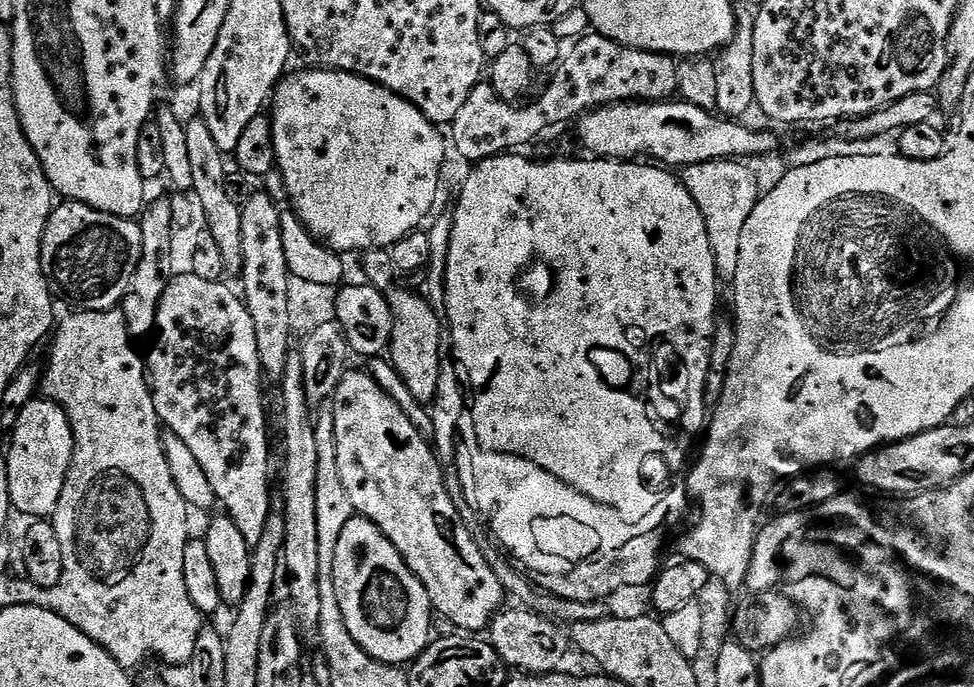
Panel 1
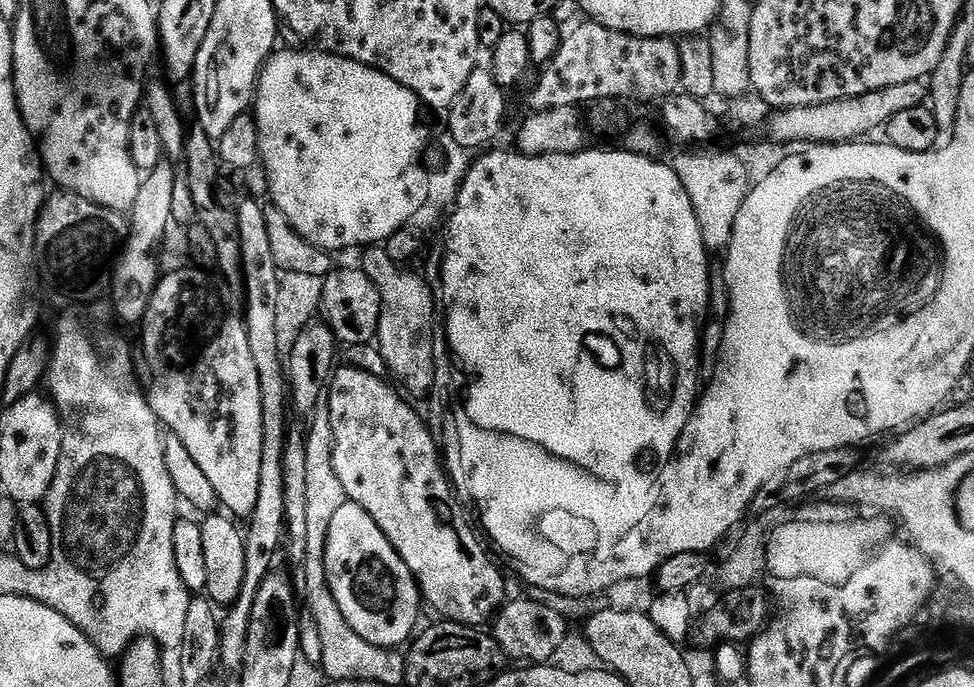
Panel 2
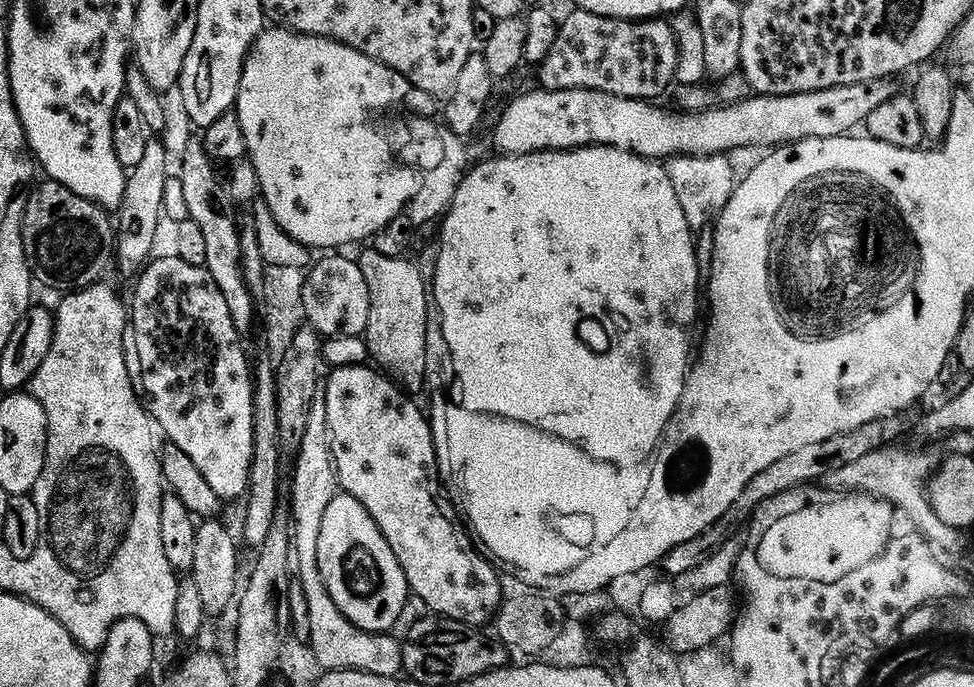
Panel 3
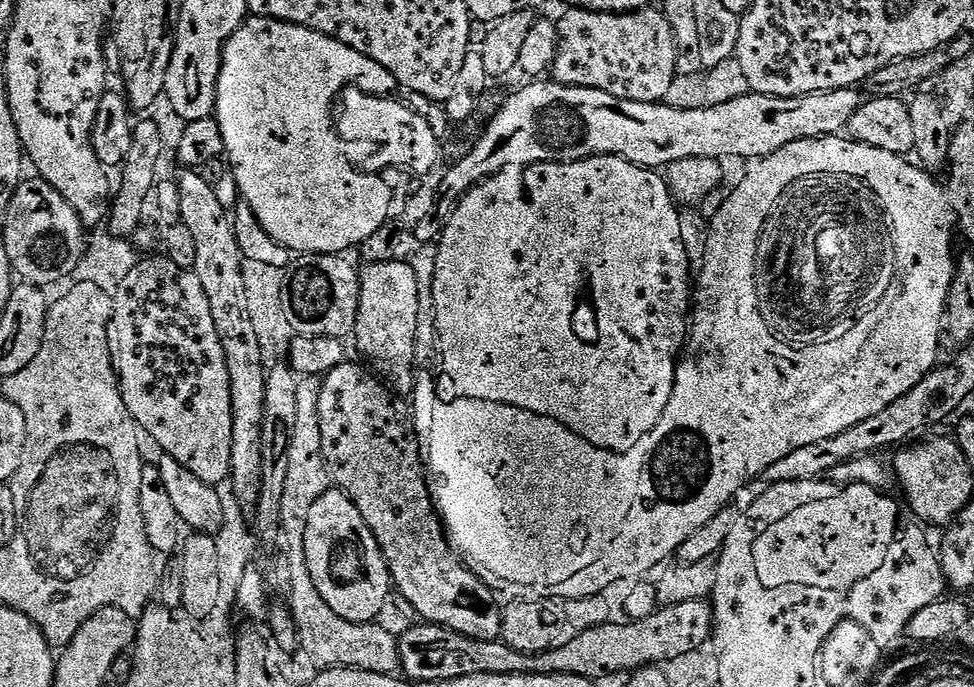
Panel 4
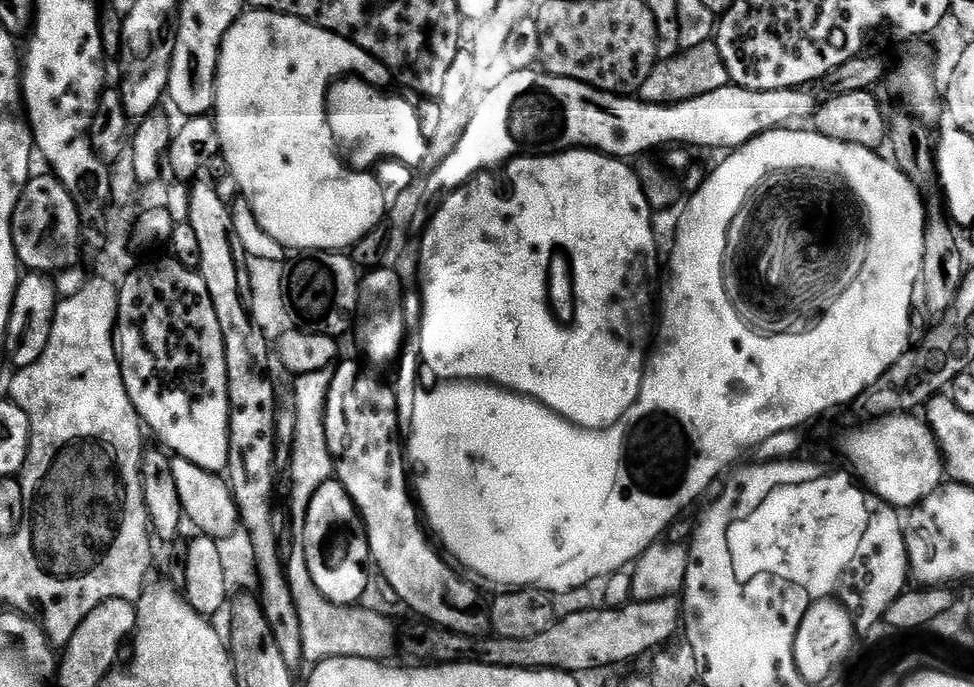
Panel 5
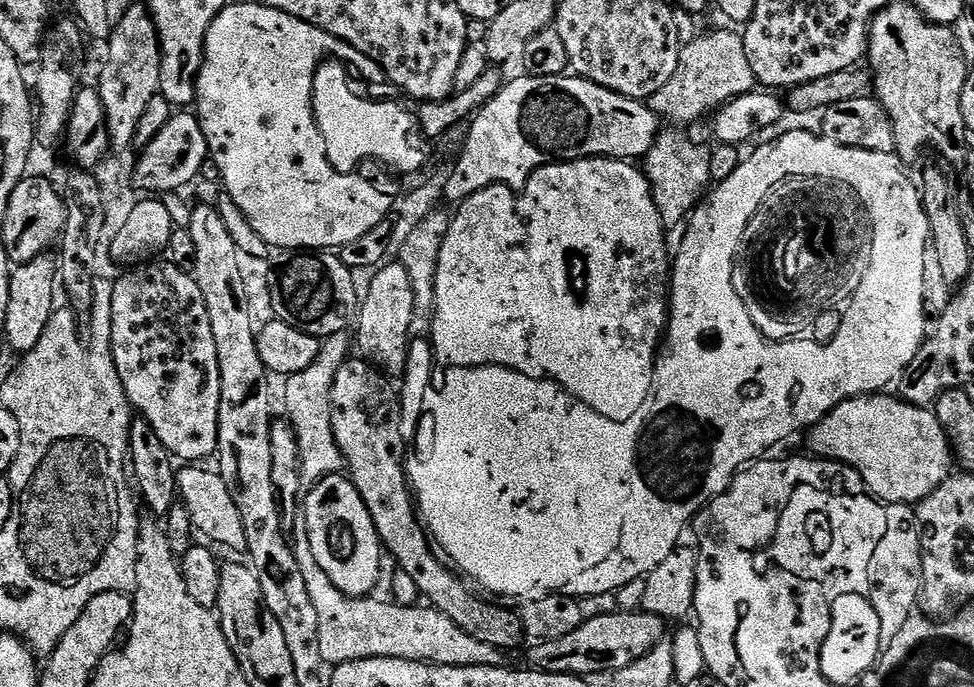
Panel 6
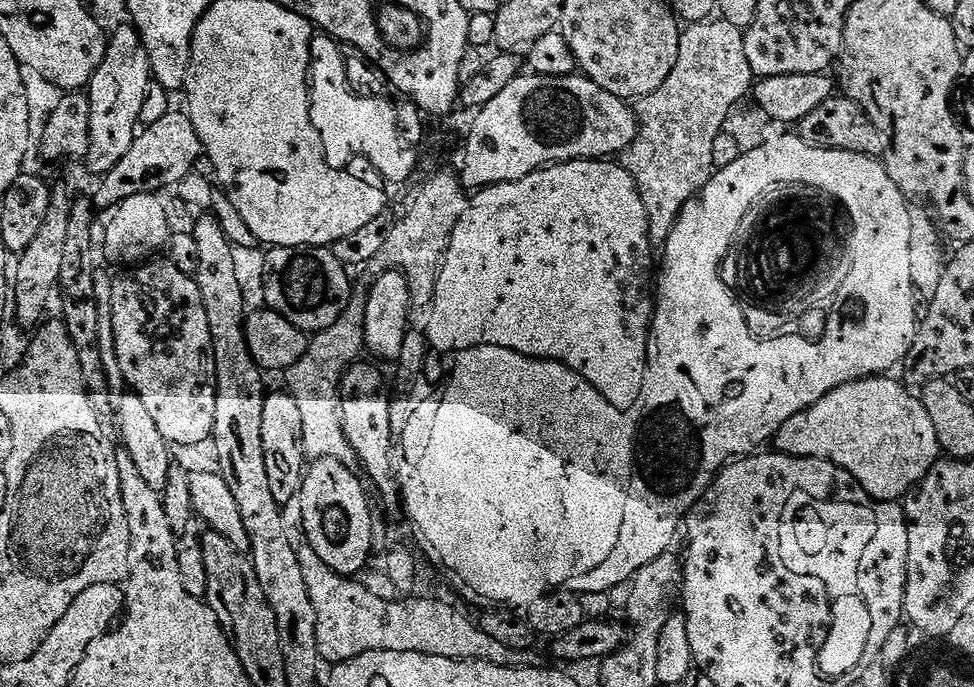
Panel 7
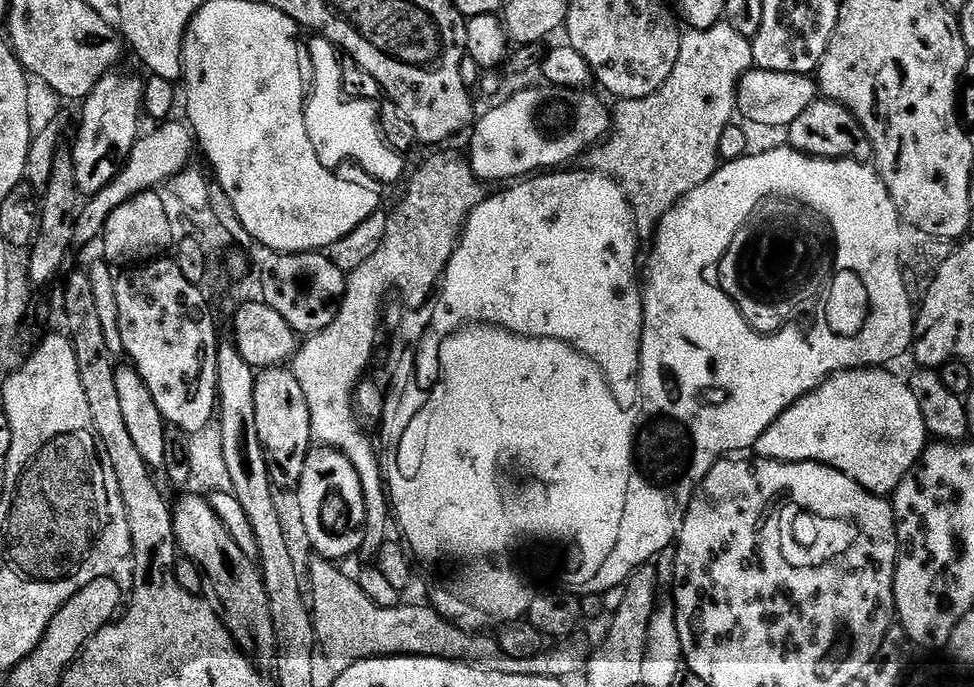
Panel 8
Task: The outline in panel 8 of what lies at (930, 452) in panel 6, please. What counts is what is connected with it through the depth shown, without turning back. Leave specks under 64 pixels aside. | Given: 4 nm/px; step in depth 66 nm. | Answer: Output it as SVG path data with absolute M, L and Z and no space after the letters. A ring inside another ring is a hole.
M879 367L874 368L853 368L851 372L838 372L835 375L828 377L824 383L818 385L810 393L790 405L782 415L779 416L773 424L765 430L764 433L758 438L756 444L760 452L768 452L768 456L789 456L791 460L795 456L812 456L815 460L830 462L842 474L846 474L851 478L855 484L865 488L866 491L877 495L884 492L884 488L892 488L892 484L896 484L896 480L900 480L900 476L904 473L904 468L908 468L908 464L912 464L912 460L916 458L916 452L920 452L920 444L924 443L924 439L928 437L926 422L923 421L922 411L919 410L918 399L915 398L911 392L909 385L899 380L896 376L891 376L890 373L884 372L888 370L881 370Z

